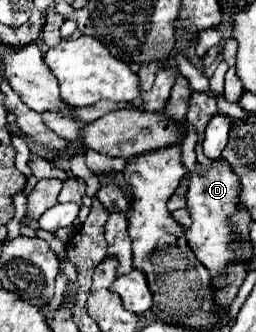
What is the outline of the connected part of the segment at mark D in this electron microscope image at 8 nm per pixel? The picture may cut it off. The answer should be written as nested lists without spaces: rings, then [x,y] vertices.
[[[213,159],[209,163],[195,163],[195,171],[187,173],[187,211],[191,215],[191,227],[185,231],[187,243],[195,257],[211,271],[221,273],[227,263],[233,263],[237,255],[233,255],[233,233],[227,225],[227,217],[235,211],[239,203],[239,179],[233,175],[229,163],[223,159]]]

